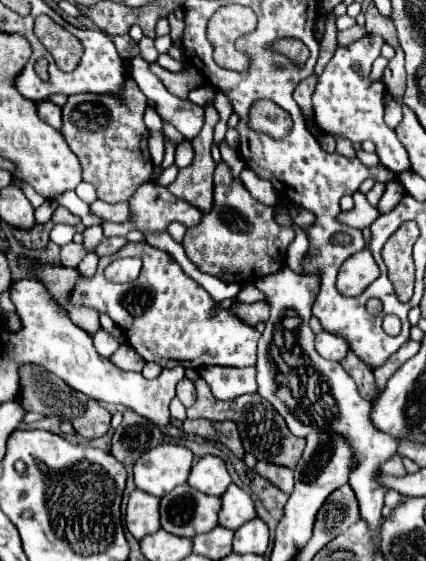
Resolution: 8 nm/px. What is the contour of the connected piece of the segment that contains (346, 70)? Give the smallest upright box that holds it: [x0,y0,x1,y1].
[313,35,409,175]

